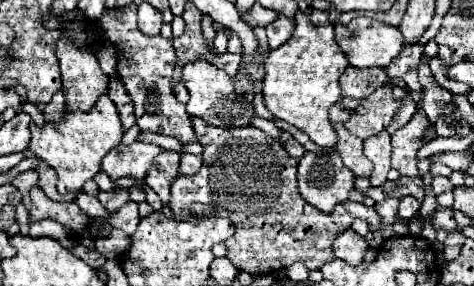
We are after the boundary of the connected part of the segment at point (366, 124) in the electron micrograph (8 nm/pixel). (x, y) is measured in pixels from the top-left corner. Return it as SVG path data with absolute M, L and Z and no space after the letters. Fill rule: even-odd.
M385 84L383 88L377 88L371 96L367 98L341 98L329 112L329 118L333 124L343 124L345 128L349 128L355 136L359 138L371 138L375 134L379 134L381 130L385 130L391 122L391 118L395 116L397 108L401 106L401 100L395 100L391 94L391 84Z

